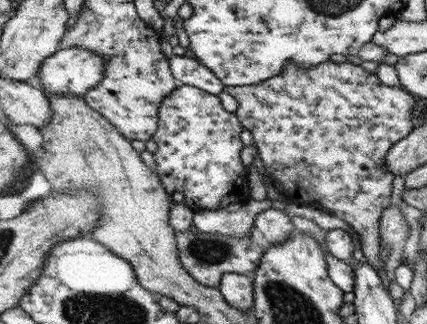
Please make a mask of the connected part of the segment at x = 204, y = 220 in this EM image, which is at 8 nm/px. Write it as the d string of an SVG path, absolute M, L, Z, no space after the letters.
M249 200L249 202L230 204L217 210L196 211L195 226L203 232L211 234L229 234L236 238L250 236L255 217L267 208L263 202Z

